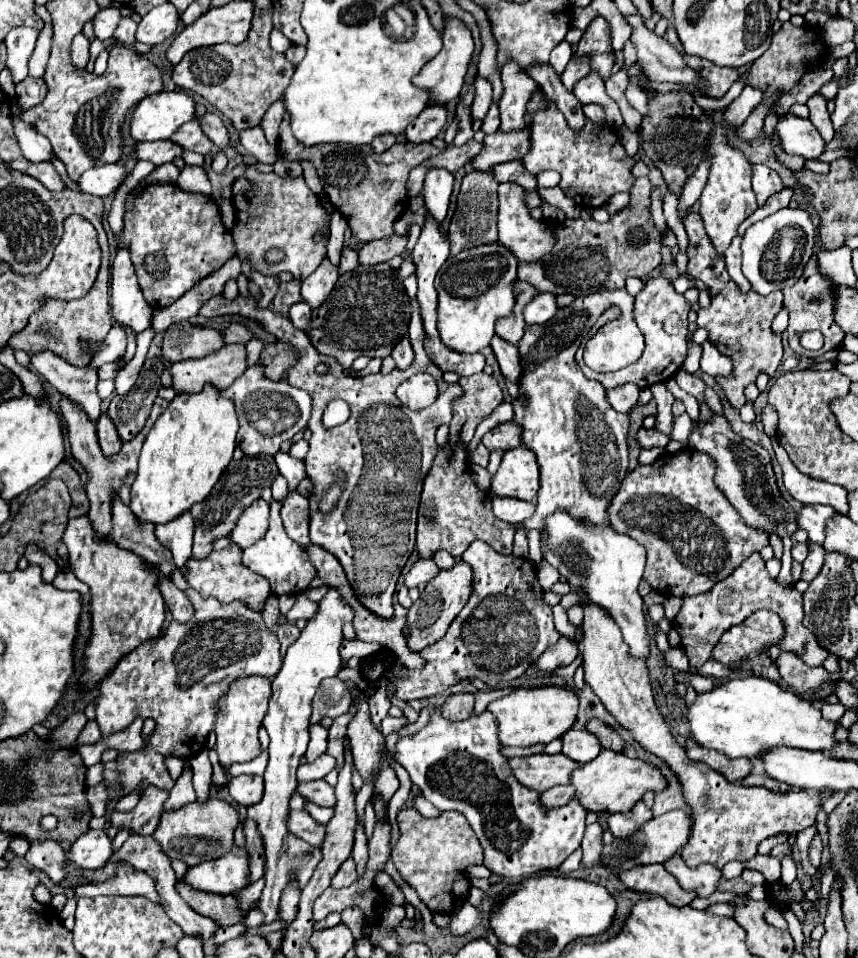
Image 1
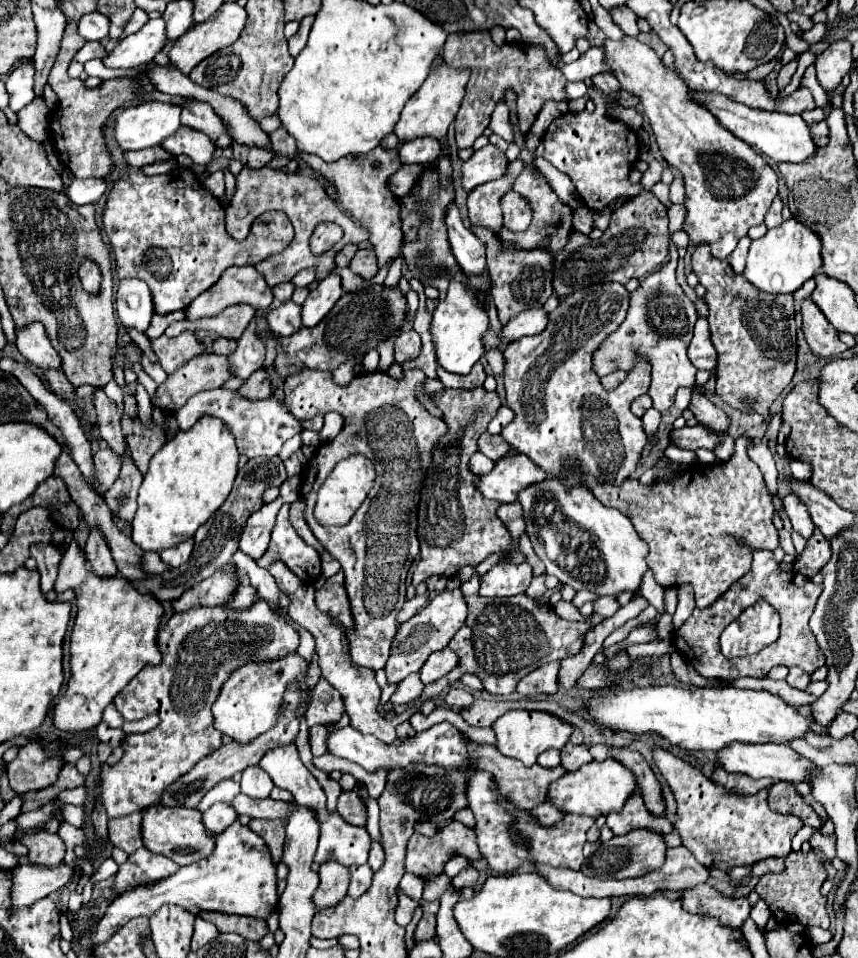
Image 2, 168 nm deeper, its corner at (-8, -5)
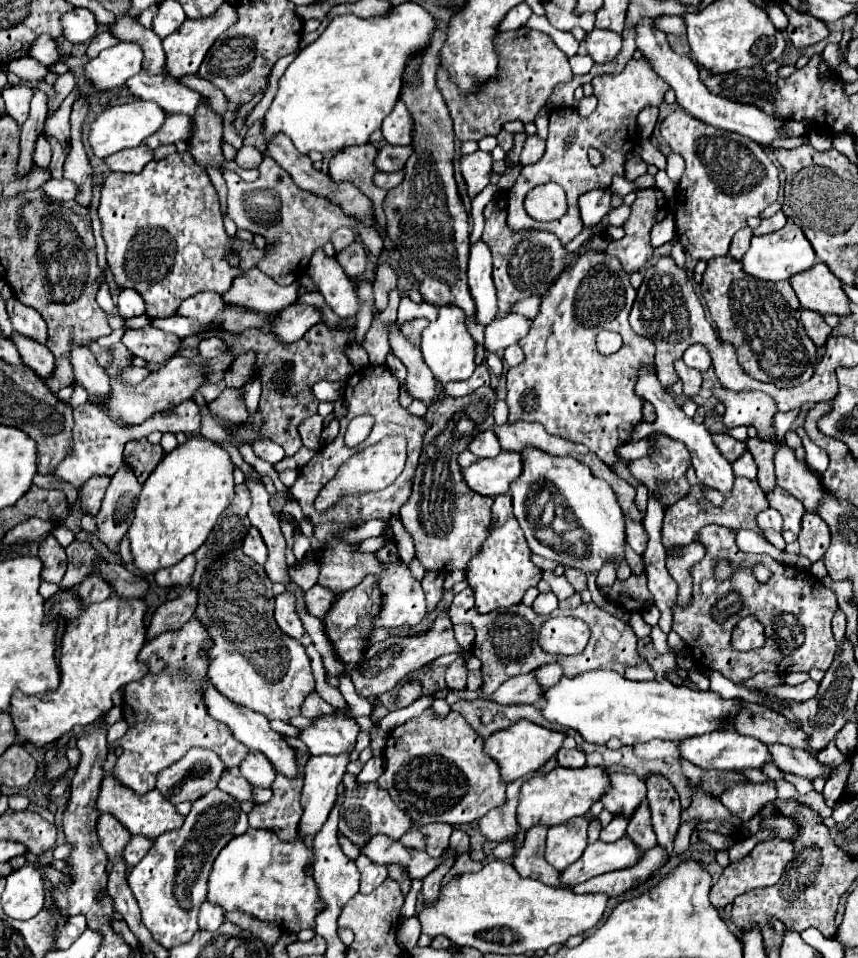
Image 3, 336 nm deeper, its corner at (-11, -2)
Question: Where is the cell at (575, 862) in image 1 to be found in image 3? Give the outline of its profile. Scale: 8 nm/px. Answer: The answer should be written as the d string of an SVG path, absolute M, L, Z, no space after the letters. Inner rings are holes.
M634 813L629 817L615 816L615 818L601 830L601 838L599 838L599 840L603 840L603 842L615 842L615 840L623 838L623 836L625 836L625 830L627 830L627 824L629 824L629 820L633 818L633 815Z

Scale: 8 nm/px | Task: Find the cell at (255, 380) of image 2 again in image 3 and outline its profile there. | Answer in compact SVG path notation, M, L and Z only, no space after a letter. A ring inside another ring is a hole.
M233 388L223 390L221 396L217 396L213 402L209 402L209 410L211 410L211 414L219 416L225 426L243 424L249 418L241 392L233 390Z

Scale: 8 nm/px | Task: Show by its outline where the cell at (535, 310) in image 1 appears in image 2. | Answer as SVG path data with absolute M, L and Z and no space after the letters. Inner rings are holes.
M528 309L516 317L508 325L502 327L504 341L516 341L524 335L538 335L548 327L548 313L544 309Z

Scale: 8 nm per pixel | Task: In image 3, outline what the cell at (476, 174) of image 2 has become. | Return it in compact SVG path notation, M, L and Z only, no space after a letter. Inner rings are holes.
M477 150L477 152L461 158L461 174L467 184L469 198L475 198L489 184L491 164L493 164L491 154L483 152L483 150Z

